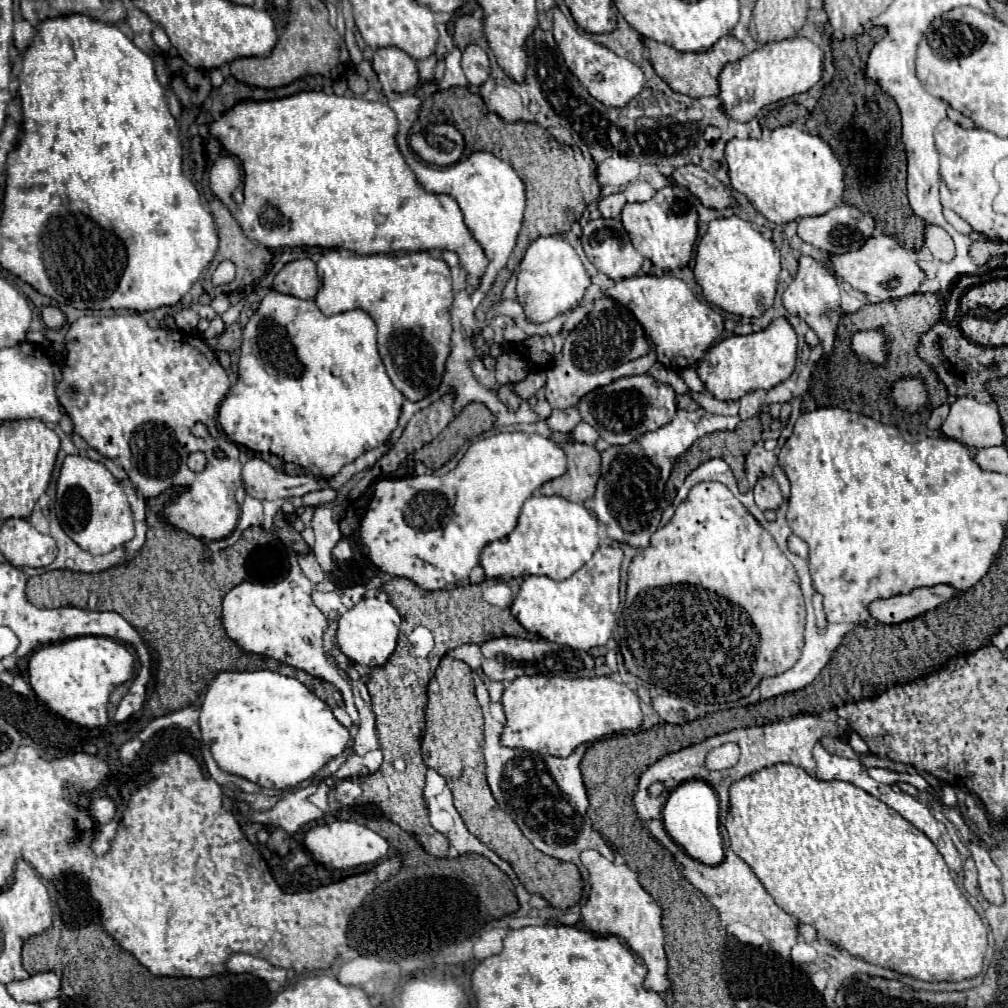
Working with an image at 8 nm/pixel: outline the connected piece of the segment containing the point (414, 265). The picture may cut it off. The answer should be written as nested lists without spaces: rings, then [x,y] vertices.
[[[332,250],[328,254],[324,254],[318,260],[318,274],[320,274],[320,290],[316,294],[316,304],[324,314],[340,314],[340,312],[348,312],[350,308],[360,308],[364,312],[368,312],[372,316],[372,320],[378,326],[378,350],[382,356],[382,362],[386,366],[386,372],[392,380],[392,384],[412,402],[422,400],[424,396],[428,396],[432,390],[438,388],[440,380],[442,380],[442,372],[444,372],[444,364],[446,358],[450,354],[450,334],[452,334],[452,324],[450,324],[450,314],[448,314],[448,306],[452,304],[452,274],[448,264],[442,258],[432,258],[430,252],[402,252],[402,254],[372,254],[372,255],[358,255],[352,252],[340,252],[340,250]]]

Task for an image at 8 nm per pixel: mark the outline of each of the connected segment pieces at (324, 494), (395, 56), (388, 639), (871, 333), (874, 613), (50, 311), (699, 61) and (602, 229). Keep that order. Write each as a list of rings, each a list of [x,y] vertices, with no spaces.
[[[316,490],[312,494],[304,494],[302,496],[302,504],[304,506],[322,506],[328,504],[336,498],[336,490]]]
[[[378,48],[374,52],[371,64],[379,85],[372,87],[369,84],[366,92],[369,101],[386,103],[386,100],[396,100],[388,98],[394,93],[402,94],[414,88],[420,80],[416,60],[400,48]]]
[[[362,598],[354,608],[350,608],[346,614],[340,616],[338,620],[338,632],[336,632],[336,644],[350,658],[350,662],[366,666],[366,668],[376,668],[386,664],[390,654],[396,648],[398,640],[398,624],[402,622],[400,614],[396,608],[380,598]]]
[[[864,330],[852,336],[852,350],[870,362],[884,362],[884,334],[880,330]]]
[[[930,586],[930,588],[916,588],[910,594],[898,594],[886,600],[874,600],[868,606],[872,618],[882,624],[898,624],[904,620],[912,620],[936,606],[948,602],[956,590],[952,586]]]
[[[44,306],[42,308],[42,320],[48,328],[60,328],[66,322],[66,316],[54,306]]]
[[[724,36],[720,38],[712,48],[704,50],[704,52],[678,52],[662,42],[650,40],[650,38],[642,38],[642,42],[646,44],[646,48],[650,50],[650,62],[652,68],[656,70],[656,74],[674,90],[692,98],[700,98],[700,96],[716,96],[718,94],[718,74],[724,68],[724,64],[740,60],[746,50],[744,44],[740,40],[736,40],[734,36]]]
[[[598,218],[598,220],[590,220],[584,228],[582,228],[582,236],[580,236],[584,254],[588,256],[588,260],[596,266],[598,272],[604,272],[606,276],[610,276],[612,280],[618,278],[630,278],[636,276],[642,268],[642,256],[634,250],[628,232],[624,230],[620,218]]]

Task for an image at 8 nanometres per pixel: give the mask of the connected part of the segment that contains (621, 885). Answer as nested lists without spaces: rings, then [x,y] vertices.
[[[586,850],[582,854],[582,862],[586,864],[590,872],[590,896],[588,902],[582,906],[582,922],[584,928],[600,934],[600,936],[618,936],[622,938],[628,948],[642,958],[644,966],[648,968],[648,974],[644,978],[644,988],[666,994],[670,988],[668,976],[666,976],[666,954],[664,954],[664,934],[660,926],[662,910],[652,900],[652,896],[638,884],[638,874],[630,870],[626,864],[614,864],[608,862],[602,854],[596,854],[596,850]]]

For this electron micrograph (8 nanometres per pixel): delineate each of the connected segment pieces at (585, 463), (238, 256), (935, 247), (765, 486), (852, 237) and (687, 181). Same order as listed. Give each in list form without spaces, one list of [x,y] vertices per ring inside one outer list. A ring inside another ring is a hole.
[[[566,442],[562,450],[568,458],[566,472],[554,480],[548,480],[540,492],[546,496],[562,496],[572,502],[584,502],[586,498],[592,498],[600,478],[598,450],[580,442]]]
[[[206,192],[206,200],[208,200],[208,206],[210,206],[210,210],[212,210],[212,216],[214,216],[214,220],[216,220],[216,226],[218,226],[220,246],[218,246],[218,252],[216,252],[216,256],[214,256],[212,264],[210,264],[210,266],[208,266],[208,270],[206,270],[208,274],[204,274],[204,278],[202,278],[204,292],[208,292],[210,296],[218,296],[218,294],[230,294],[230,292],[234,292],[234,290],[238,290],[238,288],[244,288],[244,286],[248,286],[248,284],[252,284],[252,282],[260,280],[260,278],[266,274],[266,268],[268,268],[268,264],[270,264],[270,260],[272,260],[272,254],[270,254],[266,248],[252,244],[252,242],[250,242],[250,240],[244,236],[244,232],[240,230],[238,222],[232,218],[230,210],[228,210],[228,208],[226,208],[226,206],[224,206],[224,204],[222,204],[222,202],[216,198],[216,196],[212,196],[210,192]],[[222,260],[232,260],[232,262],[236,264],[238,272],[236,272],[236,278],[234,278],[234,282],[214,288],[214,286],[210,284],[210,274],[214,272],[214,268],[216,268],[216,266],[218,266]]]
[[[926,226],[926,240],[924,240],[924,244],[928,246],[928,250],[932,252],[932,256],[936,260],[950,262],[954,258],[952,238],[948,238],[948,232],[942,230],[940,226]]]
[[[764,476],[758,480],[758,484],[754,488],[754,496],[756,496],[756,504],[760,510],[778,510],[784,500],[780,494],[780,488],[772,476]]]
[[[842,202],[842,206],[836,206],[832,210],[828,210],[826,214],[822,216],[804,216],[798,220],[798,236],[828,252],[828,254],[846,254],[846,252],[852,252],[852,250],[858,250],[874,232],[874,220],[870,214],[862,214],[858,208],[854,206],[848,206]]]
[[[686,164],[686,166],[676,168],[672,172],[670,180],[674,184],[688,188],[706,208],[724,210],[726,206],[736,204],[736,200],[720,184],[720,180],[716,180],[712,174],[708,174],[704,168],[696,166],[696,164]]]

